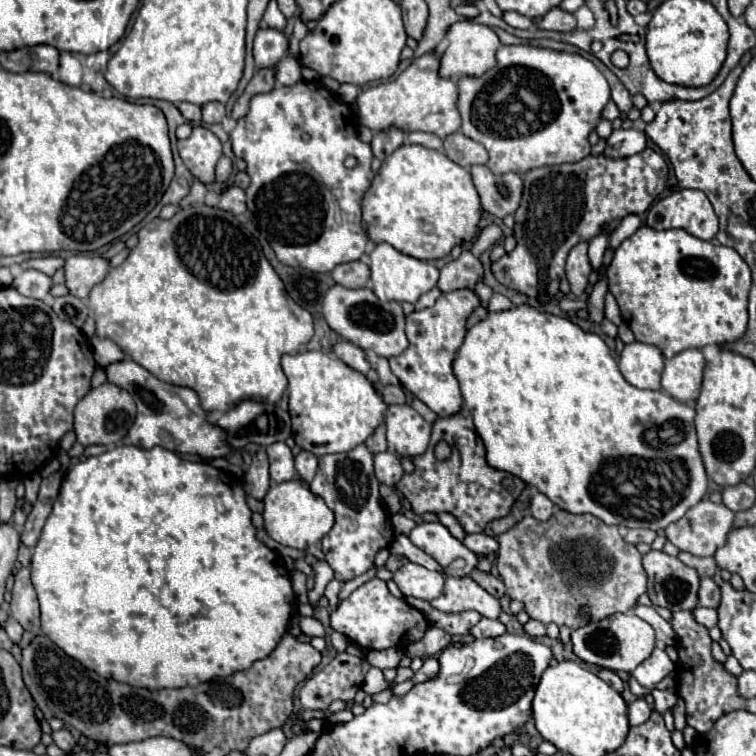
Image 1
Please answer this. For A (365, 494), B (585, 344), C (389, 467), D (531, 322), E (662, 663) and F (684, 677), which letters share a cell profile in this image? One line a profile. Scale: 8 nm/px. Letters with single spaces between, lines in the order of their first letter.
A
B D
C
E
F

